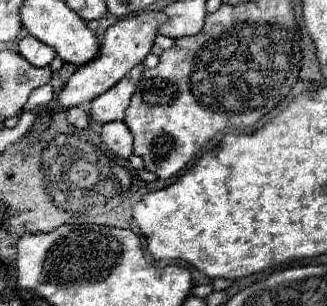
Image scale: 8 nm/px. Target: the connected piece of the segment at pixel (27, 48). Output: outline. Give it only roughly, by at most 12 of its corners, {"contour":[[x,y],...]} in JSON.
{"contour":[[31,35],[19,41],[19,55],[35,67],[57,57],[53,47]]}

